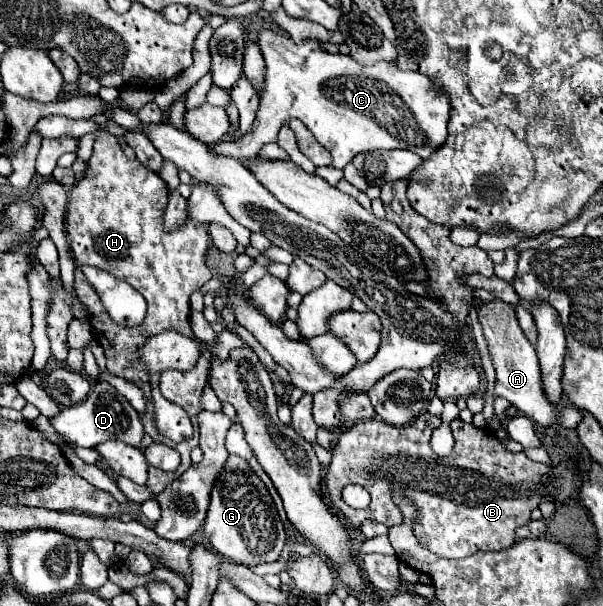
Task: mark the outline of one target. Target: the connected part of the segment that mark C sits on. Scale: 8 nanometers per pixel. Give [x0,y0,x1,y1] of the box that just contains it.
[215,27,449,169]

